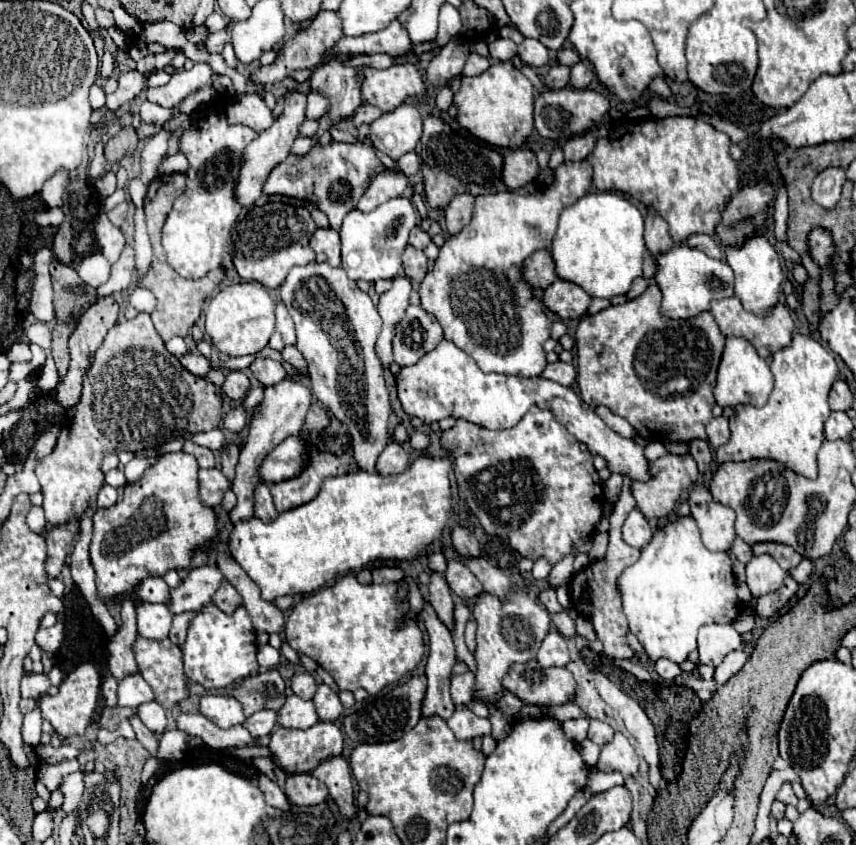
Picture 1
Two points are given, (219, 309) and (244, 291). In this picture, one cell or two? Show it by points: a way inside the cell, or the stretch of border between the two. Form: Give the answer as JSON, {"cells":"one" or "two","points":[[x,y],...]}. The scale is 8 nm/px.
{"cells":"one","points":[[230,299]]}

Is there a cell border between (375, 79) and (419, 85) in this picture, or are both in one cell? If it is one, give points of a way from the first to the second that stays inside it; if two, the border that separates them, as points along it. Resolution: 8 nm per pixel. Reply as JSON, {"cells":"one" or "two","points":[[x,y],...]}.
{"cells":"one","points":[[397,82]]}

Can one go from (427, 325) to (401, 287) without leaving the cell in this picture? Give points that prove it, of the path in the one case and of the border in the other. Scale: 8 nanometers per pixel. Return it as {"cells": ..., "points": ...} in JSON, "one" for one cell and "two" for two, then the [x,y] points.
{"cells":"two","points":[[394,361],[392,347],[395,330],[399,322],[404,318],[405,312],[410,305]]}

